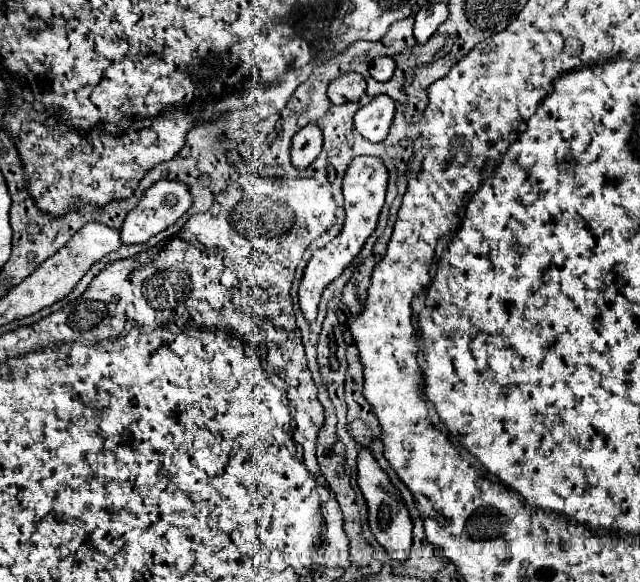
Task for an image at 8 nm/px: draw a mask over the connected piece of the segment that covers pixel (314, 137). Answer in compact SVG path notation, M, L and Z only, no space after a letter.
M306 125L304 129L300 129L294 139L292 139L292 147L290 147L290 155L292 155L292 165L296 169L306 169L316 155L322 151L322 131L318 125Z

